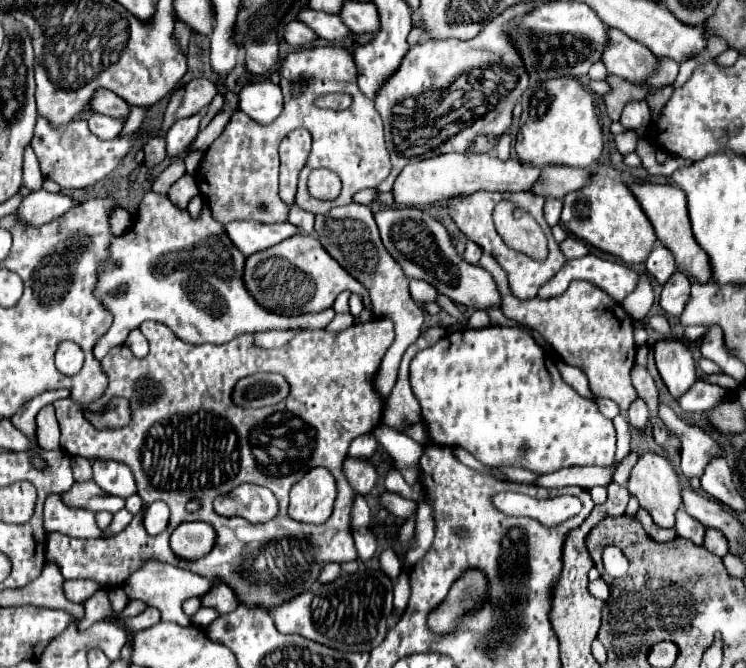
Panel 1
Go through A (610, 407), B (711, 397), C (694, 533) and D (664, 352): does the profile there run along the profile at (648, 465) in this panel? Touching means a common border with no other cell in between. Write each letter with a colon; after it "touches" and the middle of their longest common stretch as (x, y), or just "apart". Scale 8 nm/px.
A: apart
B: apart
C: touches (674, 516)
D: apart

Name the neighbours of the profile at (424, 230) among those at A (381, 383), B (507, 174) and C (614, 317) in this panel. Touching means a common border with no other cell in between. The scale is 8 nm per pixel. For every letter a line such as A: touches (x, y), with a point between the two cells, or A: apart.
A: touches (386, 248)
B: touches (410, 206)
C: touches (494, 283)

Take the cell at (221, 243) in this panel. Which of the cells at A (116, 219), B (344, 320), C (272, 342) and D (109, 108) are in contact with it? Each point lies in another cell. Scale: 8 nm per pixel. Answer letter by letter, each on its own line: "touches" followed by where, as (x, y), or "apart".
A: touches (129, 227)
B: touches (330, 322)
C: touches (279, 329)
D: apart

